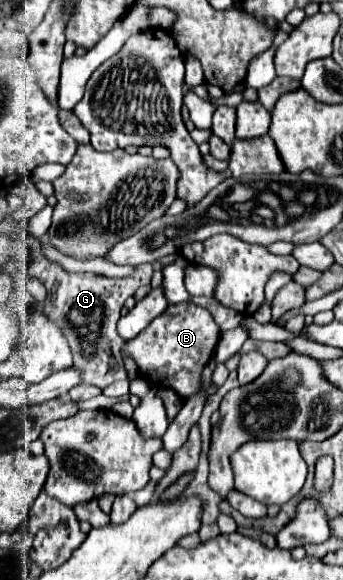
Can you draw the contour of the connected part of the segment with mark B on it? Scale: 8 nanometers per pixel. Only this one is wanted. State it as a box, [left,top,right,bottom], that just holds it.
[123,303,219,399]

